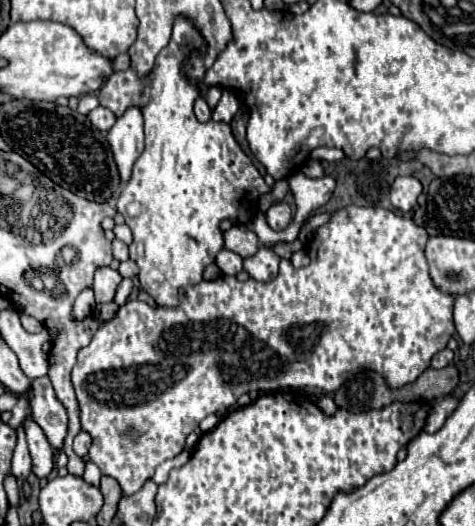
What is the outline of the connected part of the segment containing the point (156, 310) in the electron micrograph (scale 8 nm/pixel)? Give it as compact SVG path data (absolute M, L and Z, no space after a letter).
M346 206L342 210L332 212L330 220L322 224L316 230L314 238L306 244L310 264L304 268L294 268L288 260L280 260L280 272L270 282L258 282L252 278L248 278L246 282L240 282L234 276L218 276L216 280L210 280L210 282L202 280L200 284L182 288L182 298L176 308L148 306L146 302L138 298L128 300L124 306L120 306L120 310L110 322L106 322L104 326L96 330L96 334L92 336L92 342L78 352L78 362L72 370L72 386L78 398L80 426L84 432L92 436L92 446L88 450L90 462L94 462L102 470L102 474L116 478L118 484L122 486L122 492L126 496L132 496L144 486L146 480L154 476L154 470L158 464L178 456L184 450L186 436L194 428L198 428L198 424L206 416L210 414L226 416L228 412L236 410L238 408L236 400L242 394L274 392L274 390L280 390L280 392L302 390L306 394L330 394L330 392L336 392L340 384L346 380L348 372L356 368L372 368L374 372L386 378L388 388L402 388L414 382L430 366L432 356L444 350L450 336L454 334L454 320L452 320L454 298L448 292L442 292L430 278L428 262L424 258L426 240L428 240L428 232L408 216L398 216L390 210L376 208L376 206L370 206L370 208Z

